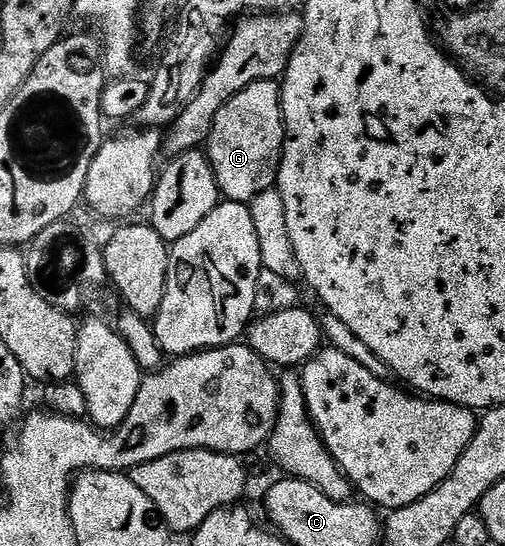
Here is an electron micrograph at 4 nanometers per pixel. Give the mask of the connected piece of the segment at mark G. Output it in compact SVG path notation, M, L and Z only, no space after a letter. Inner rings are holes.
M265 79L240 89L240 93L229 99L224 109L220 109L220 113L216 113L216 121L204 144L204 154L214 170L219 192L231 203L249 205L260 193L271 190L278 182L278 170L285 140L286 126L282 116L281 86L273 79Z

